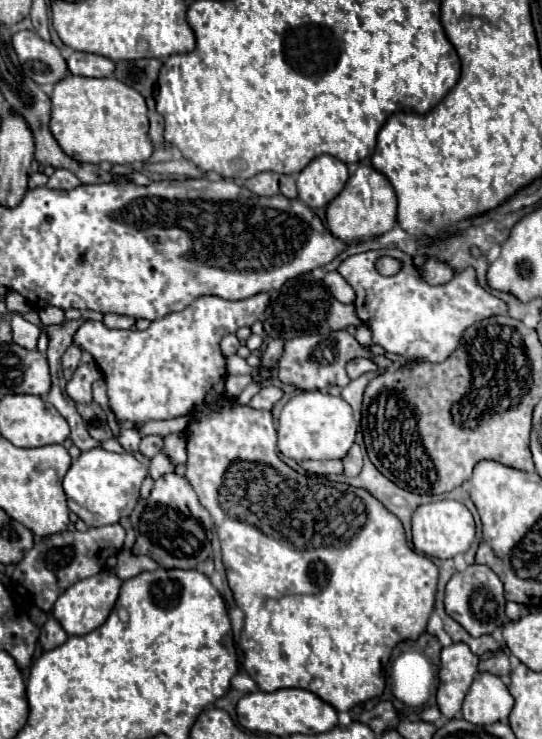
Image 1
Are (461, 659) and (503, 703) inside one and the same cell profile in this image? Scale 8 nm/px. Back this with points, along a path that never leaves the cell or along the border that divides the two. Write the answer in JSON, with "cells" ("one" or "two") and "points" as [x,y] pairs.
{"cells":"two","points":[[460,715],[463,701],[478,673]]}

